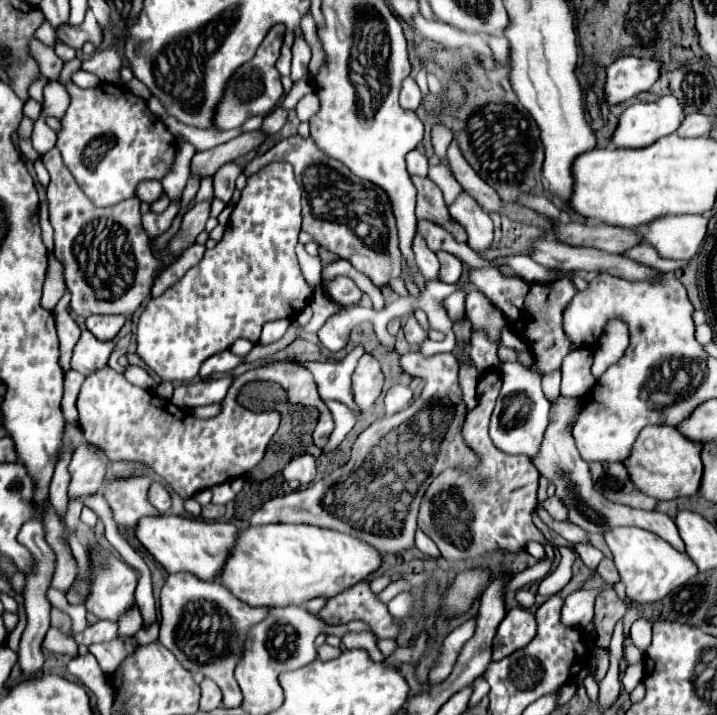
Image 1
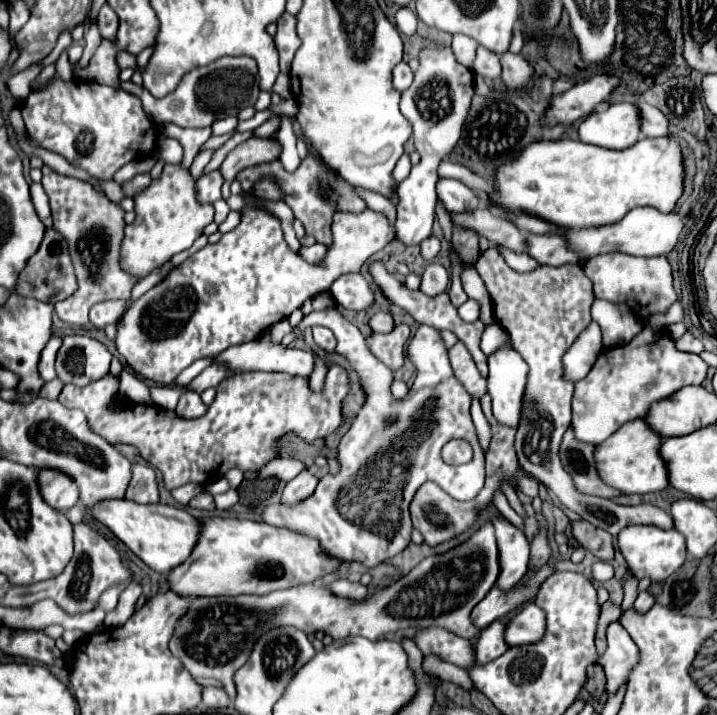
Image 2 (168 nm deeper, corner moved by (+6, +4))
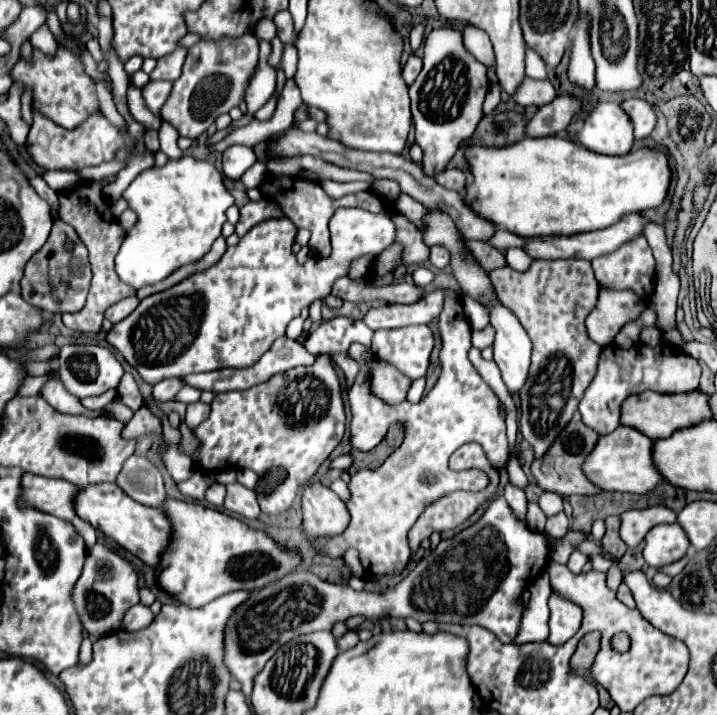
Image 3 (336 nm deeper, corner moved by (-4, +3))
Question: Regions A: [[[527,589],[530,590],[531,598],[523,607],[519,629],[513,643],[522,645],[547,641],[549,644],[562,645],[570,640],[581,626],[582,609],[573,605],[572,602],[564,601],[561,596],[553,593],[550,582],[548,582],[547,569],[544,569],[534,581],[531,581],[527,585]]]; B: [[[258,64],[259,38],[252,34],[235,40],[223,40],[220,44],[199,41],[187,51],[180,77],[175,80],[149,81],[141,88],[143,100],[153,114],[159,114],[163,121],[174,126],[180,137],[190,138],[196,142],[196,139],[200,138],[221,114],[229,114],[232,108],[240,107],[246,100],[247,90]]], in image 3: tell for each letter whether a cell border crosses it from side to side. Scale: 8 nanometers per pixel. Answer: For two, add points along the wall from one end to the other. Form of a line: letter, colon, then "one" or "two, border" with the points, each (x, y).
A: two, border (552, 592), (547, 600), (547, 640)
B: two, border (174, 80), (170, 93), (160, 106), (159, 113)

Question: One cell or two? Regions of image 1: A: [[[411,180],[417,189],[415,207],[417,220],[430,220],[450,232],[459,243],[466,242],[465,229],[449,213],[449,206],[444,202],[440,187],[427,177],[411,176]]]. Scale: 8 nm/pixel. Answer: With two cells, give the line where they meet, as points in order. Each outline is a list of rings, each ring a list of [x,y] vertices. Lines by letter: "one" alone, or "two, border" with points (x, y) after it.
A: one

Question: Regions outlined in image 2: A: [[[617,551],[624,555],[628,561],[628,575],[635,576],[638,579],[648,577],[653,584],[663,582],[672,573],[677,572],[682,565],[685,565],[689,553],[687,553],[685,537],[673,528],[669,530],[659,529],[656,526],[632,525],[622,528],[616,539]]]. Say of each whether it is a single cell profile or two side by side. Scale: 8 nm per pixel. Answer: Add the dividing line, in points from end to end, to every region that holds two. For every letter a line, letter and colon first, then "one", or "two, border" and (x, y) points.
A: one

